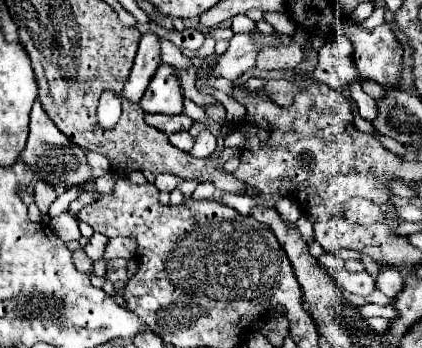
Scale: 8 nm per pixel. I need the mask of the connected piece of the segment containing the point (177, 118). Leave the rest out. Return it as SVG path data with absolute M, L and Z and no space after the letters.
M147 113L145 121L147 121L147 125L153 125L155 129L159 129L167 135L177 133L177 131L189 131L189 127L193 125L193 121L183 113L181 115L151 115L151 113Z

